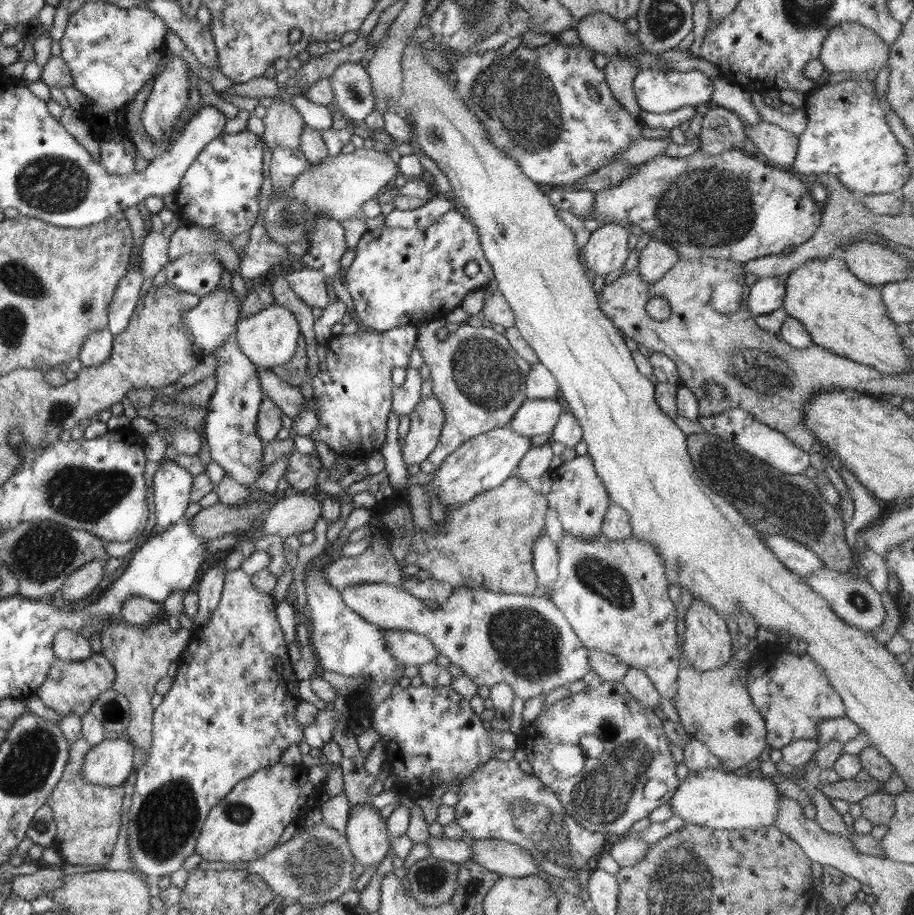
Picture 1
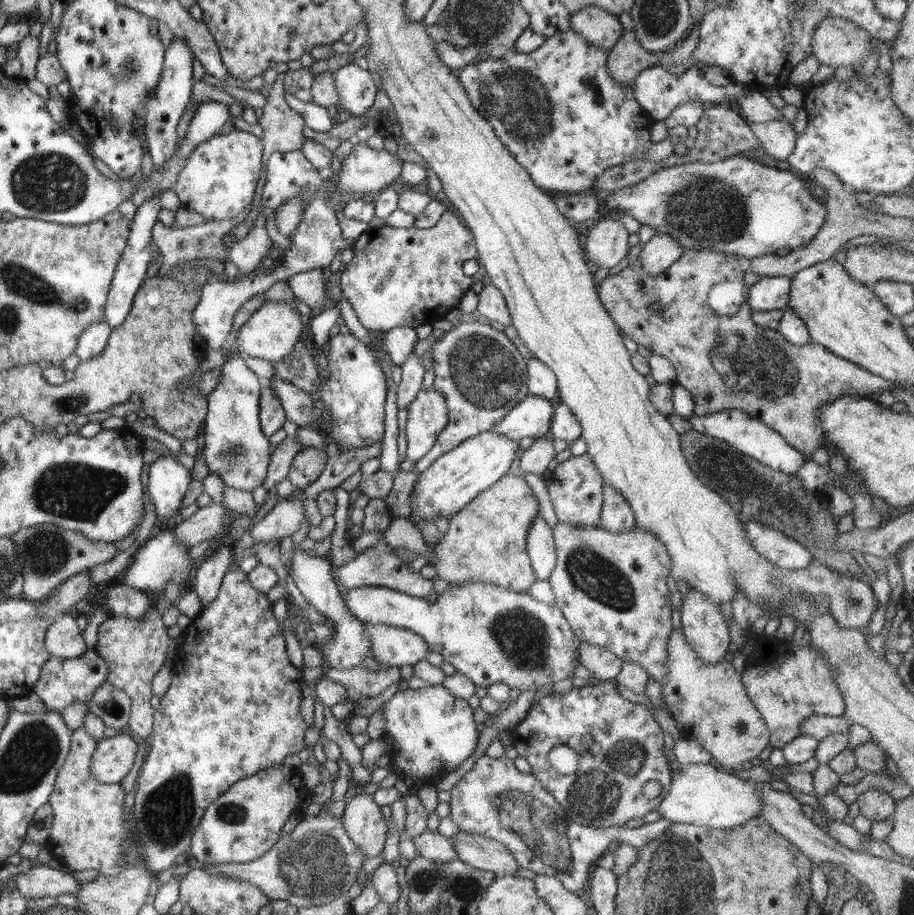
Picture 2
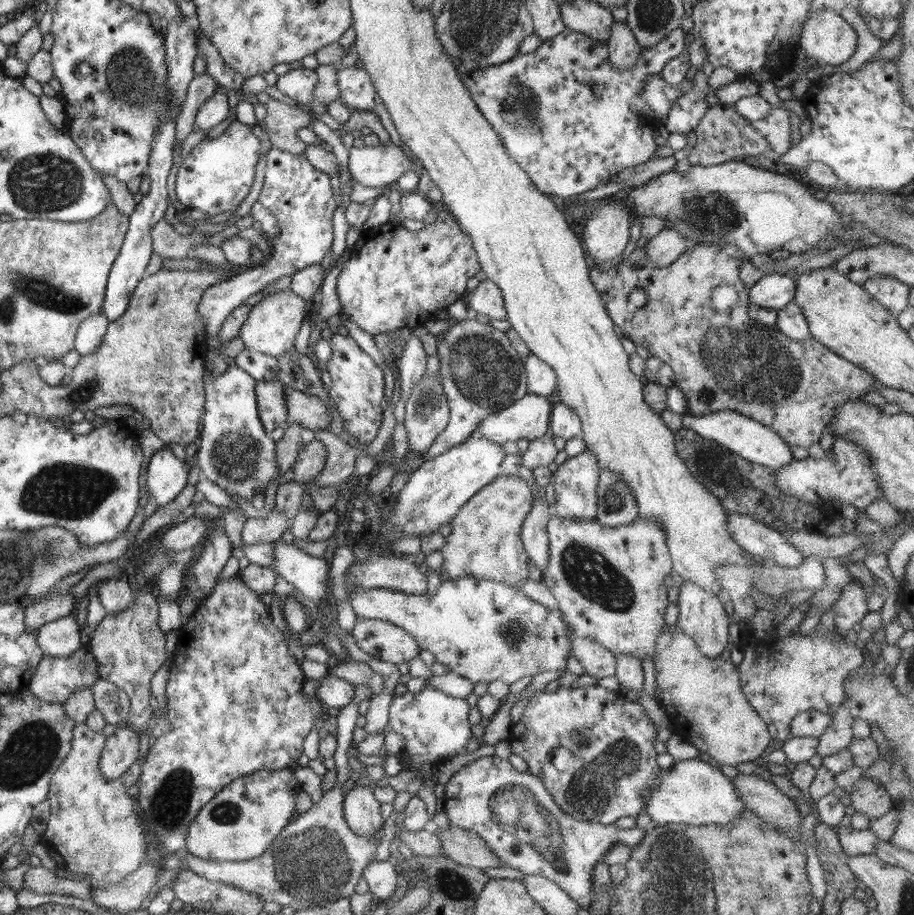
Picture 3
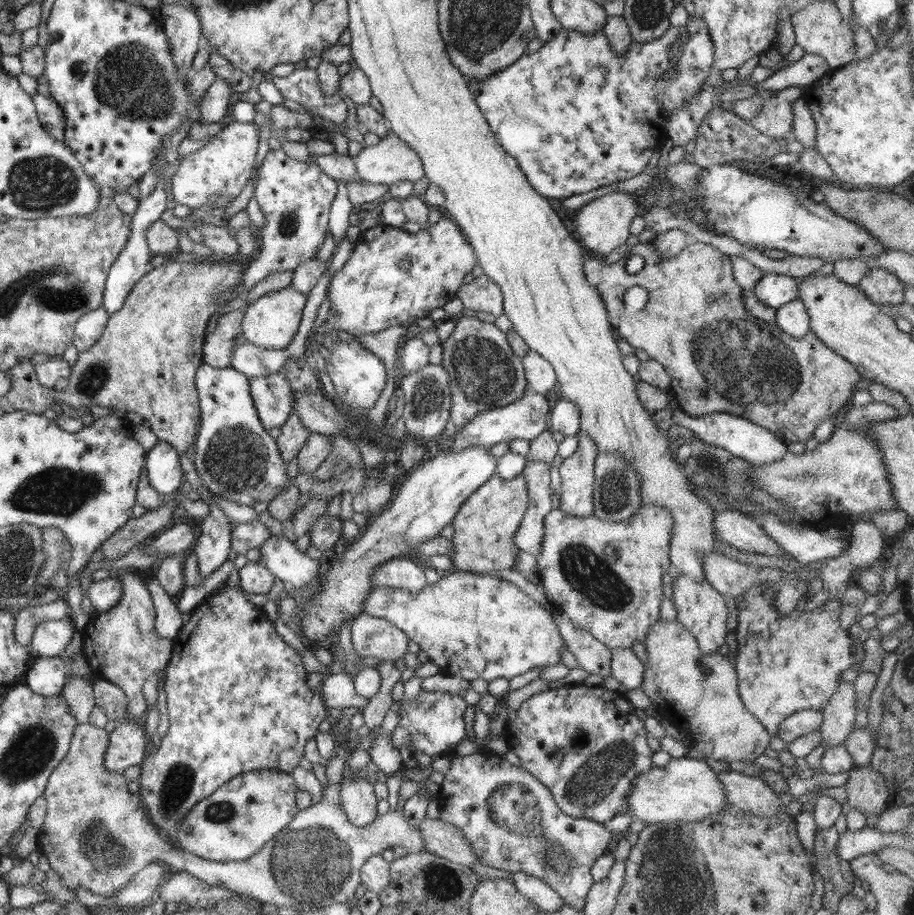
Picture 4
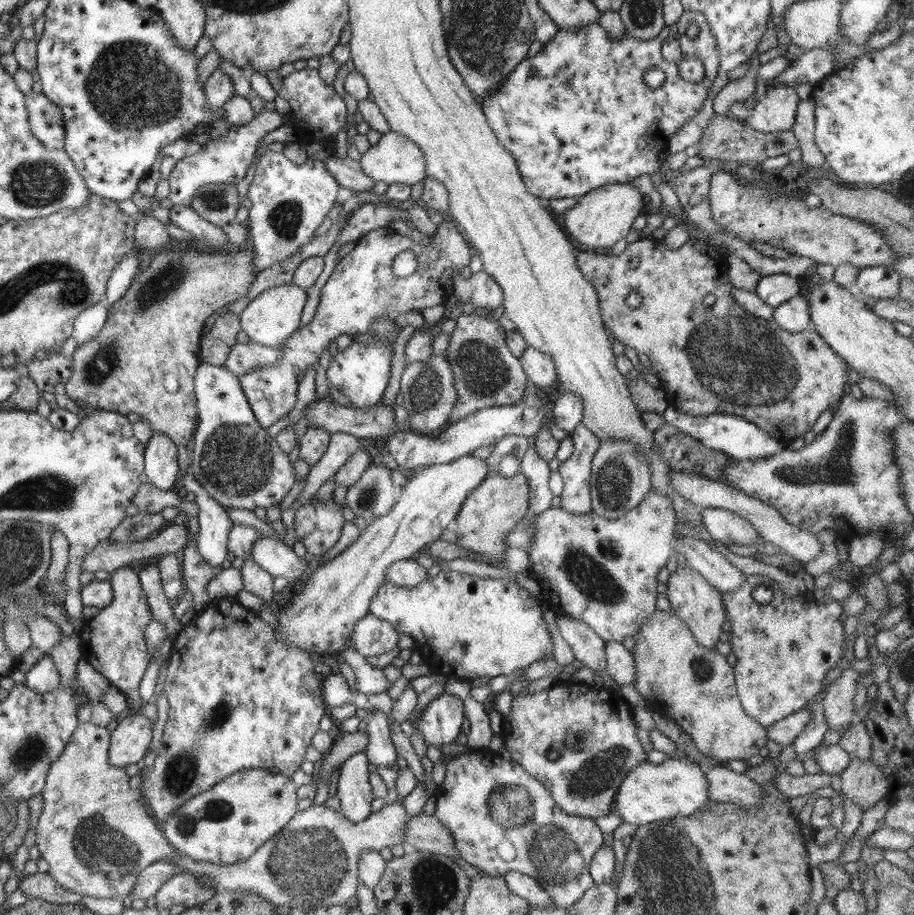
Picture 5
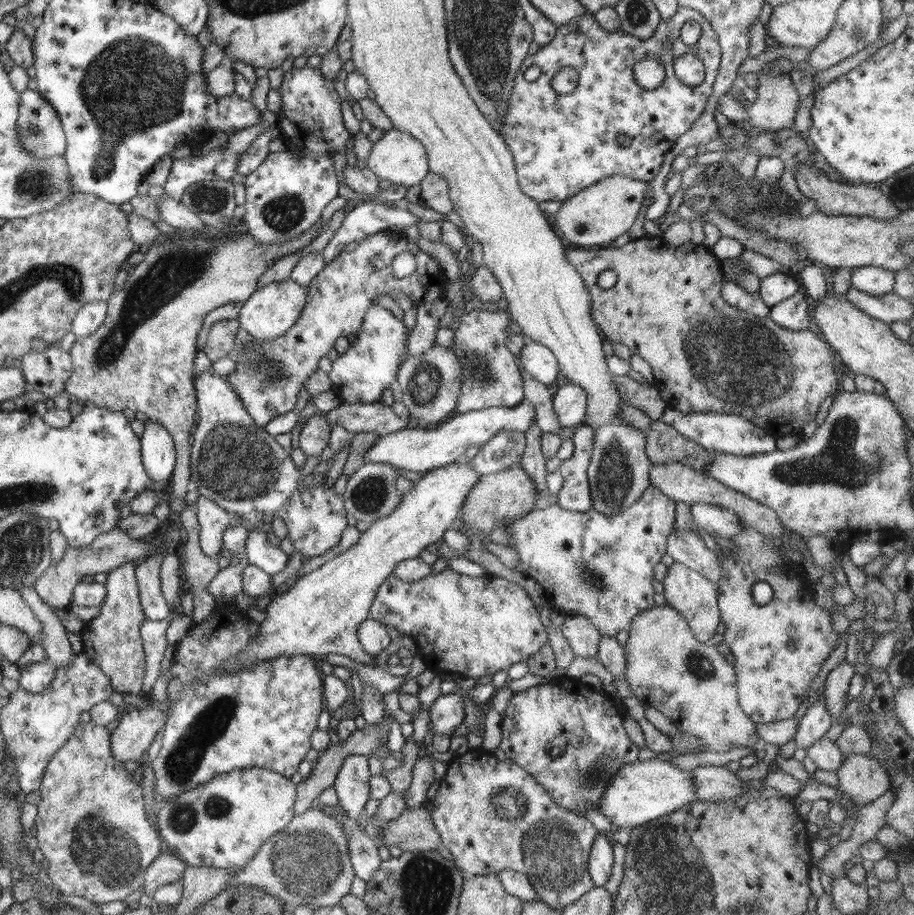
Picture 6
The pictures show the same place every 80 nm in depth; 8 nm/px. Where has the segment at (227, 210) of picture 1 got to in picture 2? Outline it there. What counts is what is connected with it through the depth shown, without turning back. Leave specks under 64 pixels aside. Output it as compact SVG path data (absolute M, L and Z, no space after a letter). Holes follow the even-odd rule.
M242 125L202 142L196 152L190 154L173 186L181 207L201 214L209 221L234 218L244 211L248 214L260 180L262 156L263 140L246 132Z

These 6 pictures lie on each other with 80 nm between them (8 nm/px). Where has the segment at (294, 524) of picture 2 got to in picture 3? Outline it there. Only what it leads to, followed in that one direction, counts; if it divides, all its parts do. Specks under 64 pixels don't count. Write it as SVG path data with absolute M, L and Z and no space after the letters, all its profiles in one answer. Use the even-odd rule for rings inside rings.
M272 509L267 518L247 518L242 530L242 542L245 546L253 546L260 543L273 544L282 537L284 532L291 530L292 525L292 519L288 519L280 511Z

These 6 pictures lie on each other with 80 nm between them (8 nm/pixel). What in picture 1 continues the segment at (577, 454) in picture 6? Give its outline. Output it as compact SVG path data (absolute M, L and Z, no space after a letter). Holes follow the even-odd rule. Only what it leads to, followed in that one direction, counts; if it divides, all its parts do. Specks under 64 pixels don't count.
M589 453L576 455L571 460L563 462L555 469L550 469L552 489L547 495L549 508L557 513L557 518L568 536L582 539L592 539L602 536L604 516L608 514L610 498L606 488L597 475Z

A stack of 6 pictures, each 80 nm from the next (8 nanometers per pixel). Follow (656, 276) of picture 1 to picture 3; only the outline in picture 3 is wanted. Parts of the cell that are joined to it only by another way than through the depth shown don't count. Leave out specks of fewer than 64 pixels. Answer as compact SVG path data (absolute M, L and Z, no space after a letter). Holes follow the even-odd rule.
M662 229L645 245L645 253L653 267L664 268L671 265L685 250L686 239L677 230Z

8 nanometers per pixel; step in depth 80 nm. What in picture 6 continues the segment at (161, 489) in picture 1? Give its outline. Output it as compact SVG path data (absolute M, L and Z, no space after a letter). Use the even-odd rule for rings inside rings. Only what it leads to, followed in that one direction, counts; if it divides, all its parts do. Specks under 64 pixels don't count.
M147 420L140 439L141 459L156 485L169 488L177 451L172 435L158 422Z

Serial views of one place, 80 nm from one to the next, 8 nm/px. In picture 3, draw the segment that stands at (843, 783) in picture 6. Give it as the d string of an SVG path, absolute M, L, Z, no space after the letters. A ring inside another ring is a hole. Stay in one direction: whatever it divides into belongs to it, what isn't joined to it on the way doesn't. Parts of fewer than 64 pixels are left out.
M863 776L850 789L849 802L856 811L865 814L869 819L880 818L895 808L891 796L884 790L883 785L874 779Z

